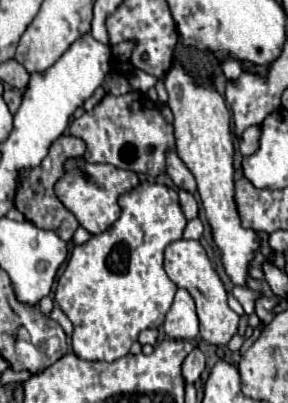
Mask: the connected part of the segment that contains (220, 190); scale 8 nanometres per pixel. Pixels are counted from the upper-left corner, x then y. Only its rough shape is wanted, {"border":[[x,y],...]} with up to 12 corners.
{"border":[[180,64],[164,78],[176,152],[234,286],[260,248],[234,202],[230,110]]}

